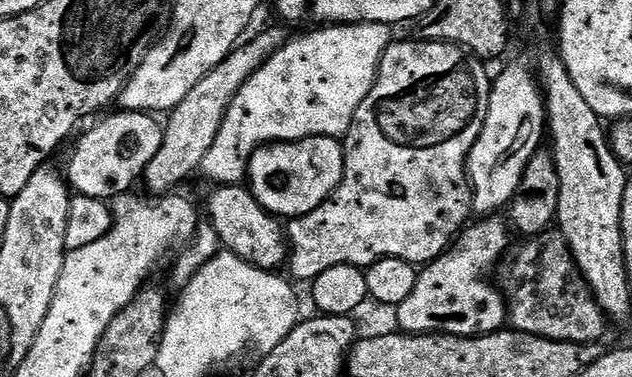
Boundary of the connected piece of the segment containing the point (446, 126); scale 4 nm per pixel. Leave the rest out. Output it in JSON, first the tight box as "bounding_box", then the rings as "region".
{"bounding_box":[287,41,491,281],"region":[[[394,41],[383,53],[375,85],[371,93],[367,93],[363,105],[359,105],[355,113],[355,121],[351,121],[351,129],[343,137],[345,176],[338,187],[333,190],[331,201],[319,205],[311,213],[297,216],[288,224],[287,239],[291,244],[291,254],[287,260],[287,271],[294,280],[312,281],[319,277],[319,273],[327,273],[327,269],[335,269],[335,265],[355,265],[364,269],[375,261],[387,257],[399,257],[414,265],[431,263],[450,250],[451,244],[470,222],[469,215],[471,216],[473,211],[473,188],[469,186],[469,154],[475,141],[479,141],[479,133],[483,133],[483,121],[487,121],[491,75],[485,72],[486,64],[476,55],[466,51],[464,47],[456,47],[454,43],[416,42]]]}

